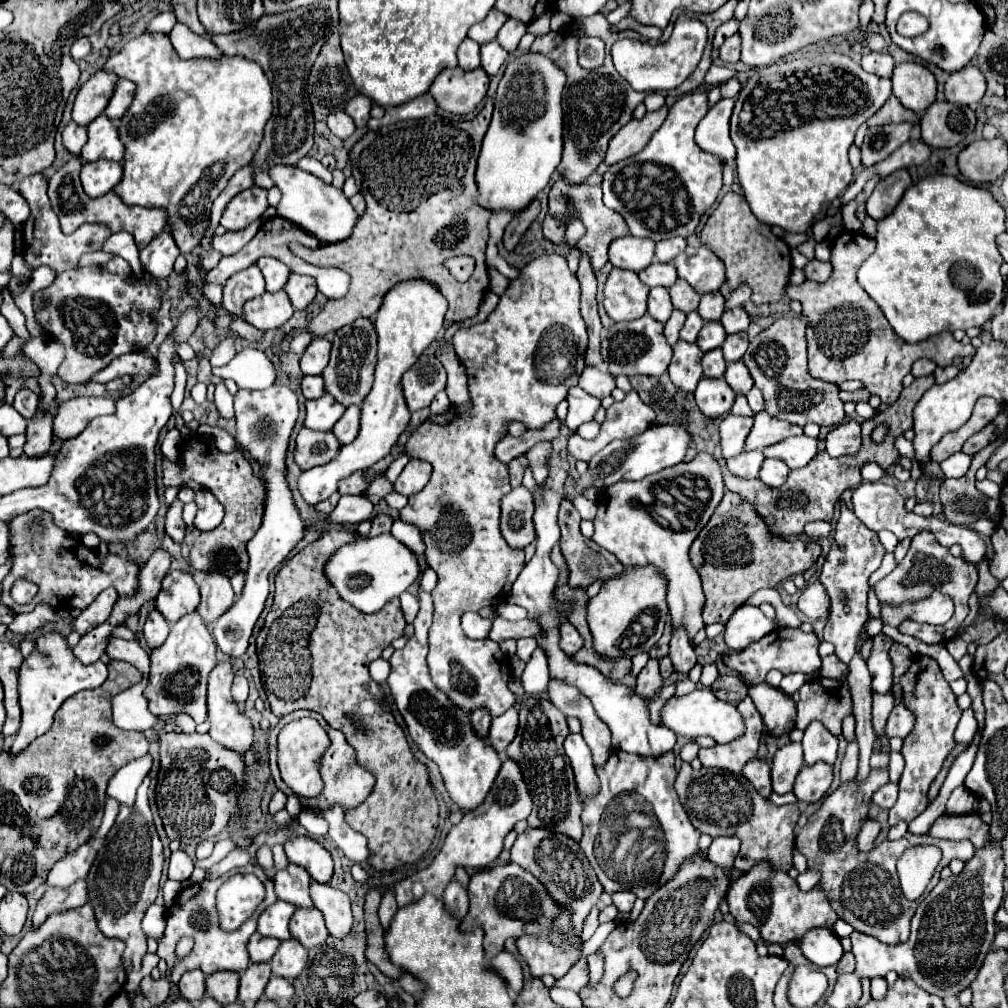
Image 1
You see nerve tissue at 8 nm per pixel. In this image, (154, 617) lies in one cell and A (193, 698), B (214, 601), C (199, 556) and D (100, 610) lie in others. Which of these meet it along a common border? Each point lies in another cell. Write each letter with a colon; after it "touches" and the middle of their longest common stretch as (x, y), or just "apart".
A: touches (164, 639)
B: apart
C: apart
D: apart

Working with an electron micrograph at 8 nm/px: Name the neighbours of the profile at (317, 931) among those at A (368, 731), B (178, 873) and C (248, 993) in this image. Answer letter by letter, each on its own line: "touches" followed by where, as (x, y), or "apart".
A: apart
B: apart
C: apart

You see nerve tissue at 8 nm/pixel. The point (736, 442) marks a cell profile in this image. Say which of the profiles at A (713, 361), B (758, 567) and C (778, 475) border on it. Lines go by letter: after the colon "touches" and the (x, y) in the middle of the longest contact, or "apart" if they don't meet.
A: apart
B: apart
C: apart

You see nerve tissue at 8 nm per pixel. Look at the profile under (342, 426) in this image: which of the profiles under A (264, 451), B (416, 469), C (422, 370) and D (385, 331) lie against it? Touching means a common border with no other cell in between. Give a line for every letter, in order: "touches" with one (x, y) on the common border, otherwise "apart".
A: apart
B: apart
C: apart
D: touches (359, 428)

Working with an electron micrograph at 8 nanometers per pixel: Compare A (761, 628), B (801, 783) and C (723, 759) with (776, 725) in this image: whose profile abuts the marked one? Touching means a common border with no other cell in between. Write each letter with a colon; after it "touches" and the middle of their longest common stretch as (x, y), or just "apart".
A: apart
B: apart
C: touches (757, 711)

